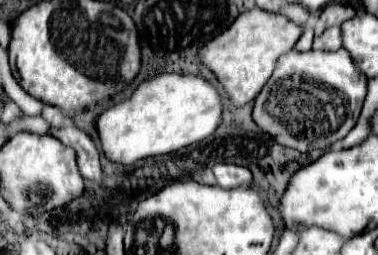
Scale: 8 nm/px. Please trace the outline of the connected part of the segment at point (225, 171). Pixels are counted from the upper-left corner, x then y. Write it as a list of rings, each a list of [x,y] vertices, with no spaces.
[[[217,163],[213,167],[217,185],[223,189],[235,189],[235,187],[247,187],[253,183],[253,175],[247,167],[239,167],[236,164]]]

